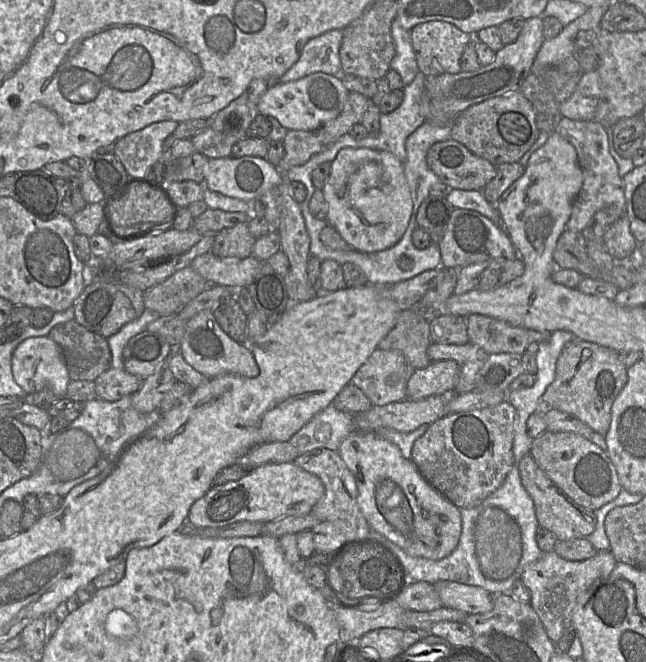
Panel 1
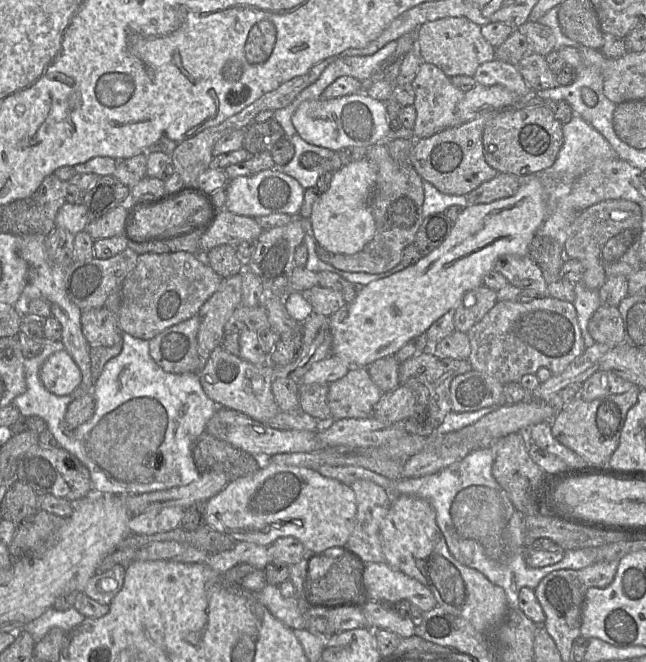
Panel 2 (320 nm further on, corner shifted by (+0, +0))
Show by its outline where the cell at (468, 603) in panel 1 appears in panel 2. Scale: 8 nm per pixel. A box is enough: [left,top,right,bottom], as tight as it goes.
[364,562,437,612]

